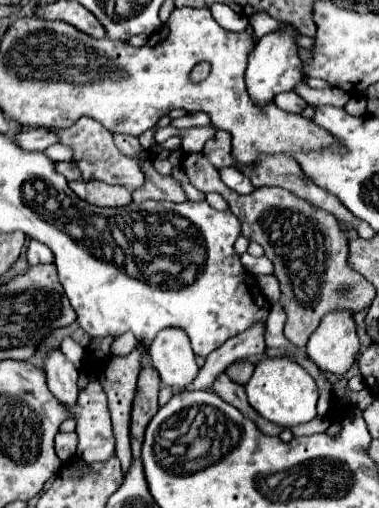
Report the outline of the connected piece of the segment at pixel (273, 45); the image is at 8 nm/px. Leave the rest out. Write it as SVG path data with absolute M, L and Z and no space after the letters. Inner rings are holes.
M282 25L280 33L270 33L262 39L256 41L256 45L252 47L252 53L248 57L248 69L246 69L246 89L248 95L252 97L252 103L258 107L268 105L274 95L282 93L282 91L290 91L296 81L300 81L302 75L302 61L298 57L298 45L294 45L294 37L296 31L292 25Z

